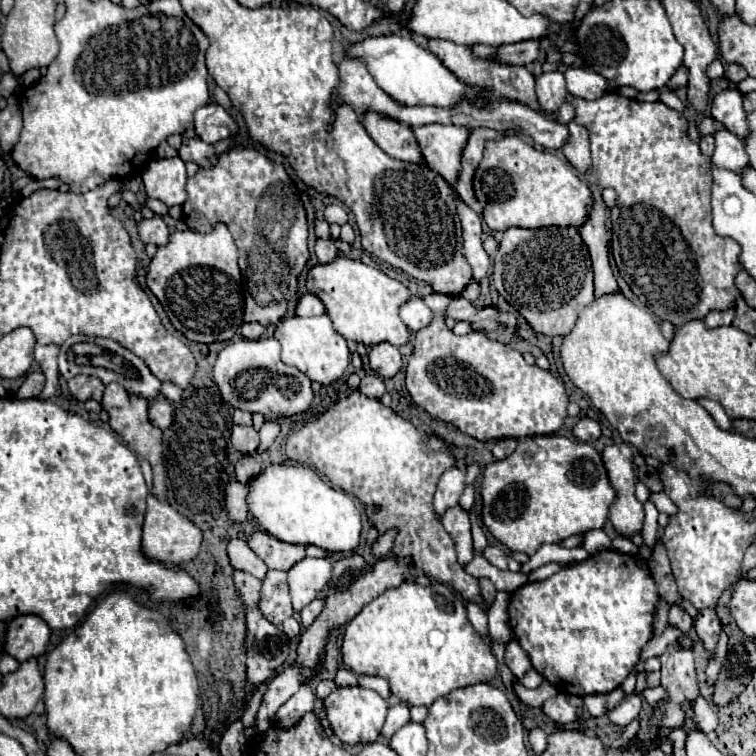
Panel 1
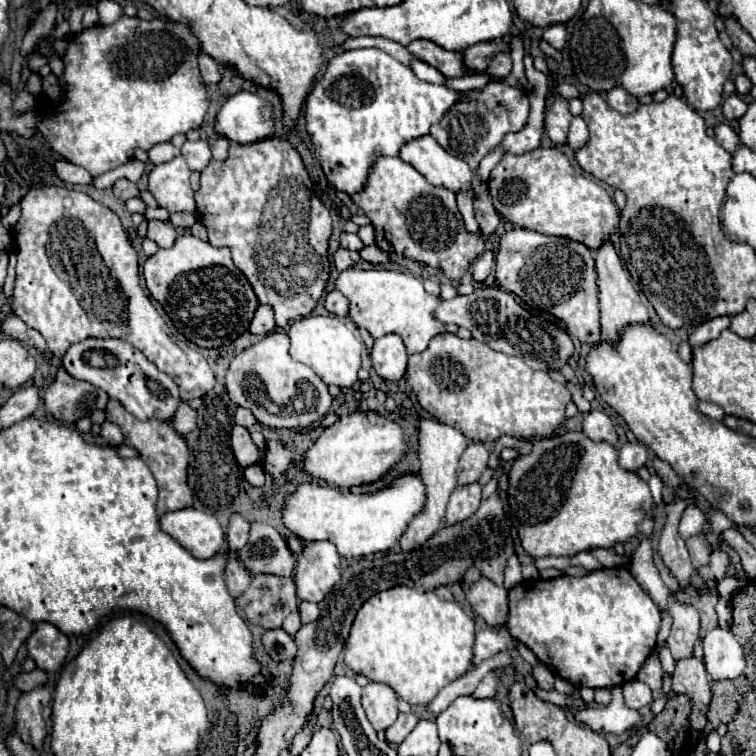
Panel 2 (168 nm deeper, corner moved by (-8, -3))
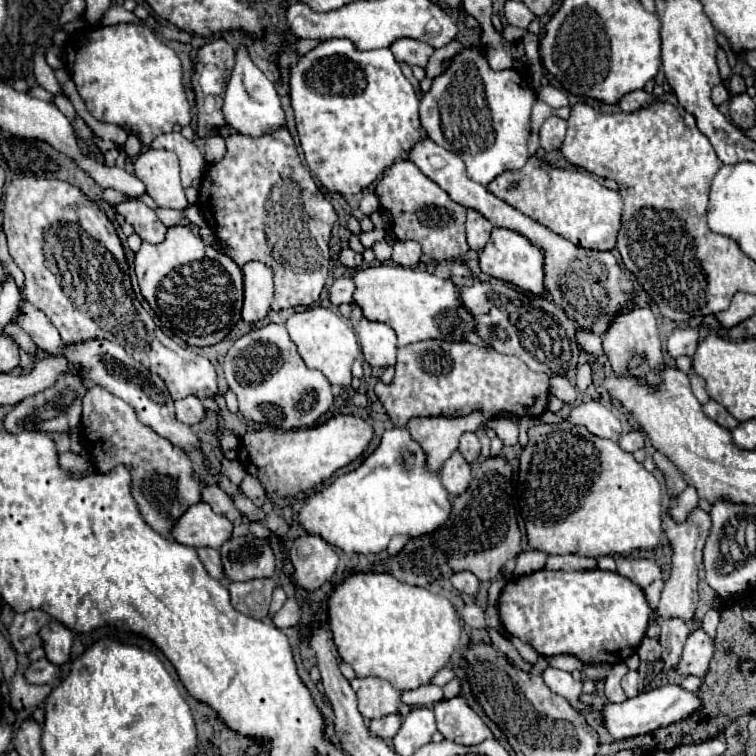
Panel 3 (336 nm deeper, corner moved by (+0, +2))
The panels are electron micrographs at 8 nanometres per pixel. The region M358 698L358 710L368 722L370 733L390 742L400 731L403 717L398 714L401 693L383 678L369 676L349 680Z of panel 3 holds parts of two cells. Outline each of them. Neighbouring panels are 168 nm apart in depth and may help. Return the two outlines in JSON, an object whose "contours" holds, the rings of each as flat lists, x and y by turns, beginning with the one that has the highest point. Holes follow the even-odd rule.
{"contours":[[[369,676,349,680,358,698,358,710,365,721,376,720,397,714,401,693,383,678]],[[398,713,389,714,389,716,384,716,384,718,369,721,368,728,373,735,390,742,396,736,396,733,400,731,402,722,403,717]]]}

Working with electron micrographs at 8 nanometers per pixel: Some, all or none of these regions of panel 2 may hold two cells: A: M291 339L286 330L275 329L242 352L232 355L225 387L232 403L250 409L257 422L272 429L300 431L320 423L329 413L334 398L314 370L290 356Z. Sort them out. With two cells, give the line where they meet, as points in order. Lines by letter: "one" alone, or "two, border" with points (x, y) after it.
A: one

